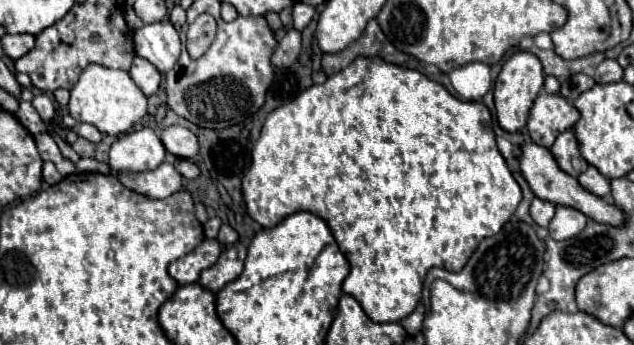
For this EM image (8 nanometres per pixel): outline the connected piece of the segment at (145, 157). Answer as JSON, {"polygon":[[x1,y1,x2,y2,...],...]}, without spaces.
{"polygon":[[152,128,134,130,130,134,124,134,120,140,116,140,110,148,110,168,116,176,120,170,130,172,144,172,154,170,164,162,166,148,162,146,162,140]]}

